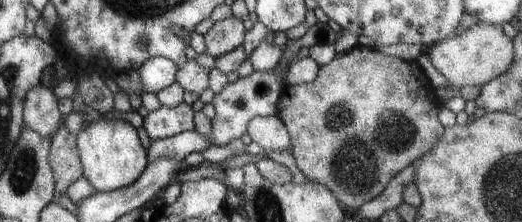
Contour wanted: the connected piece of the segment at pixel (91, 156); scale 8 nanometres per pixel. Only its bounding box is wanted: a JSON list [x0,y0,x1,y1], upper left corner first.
[75,115,149,193]

